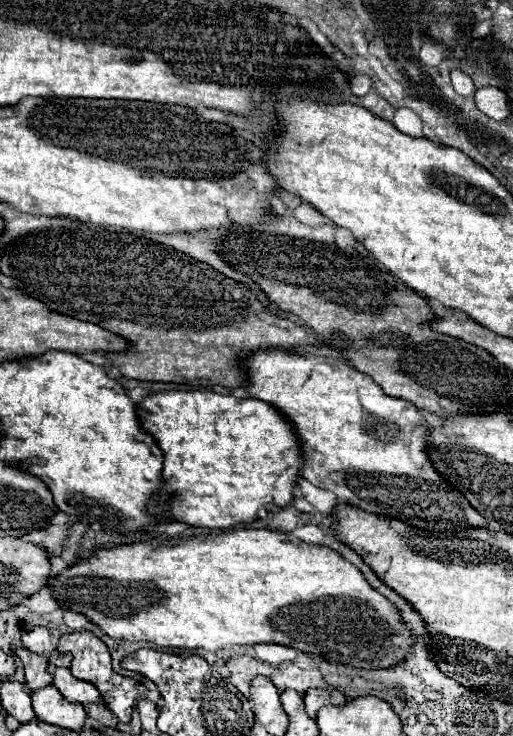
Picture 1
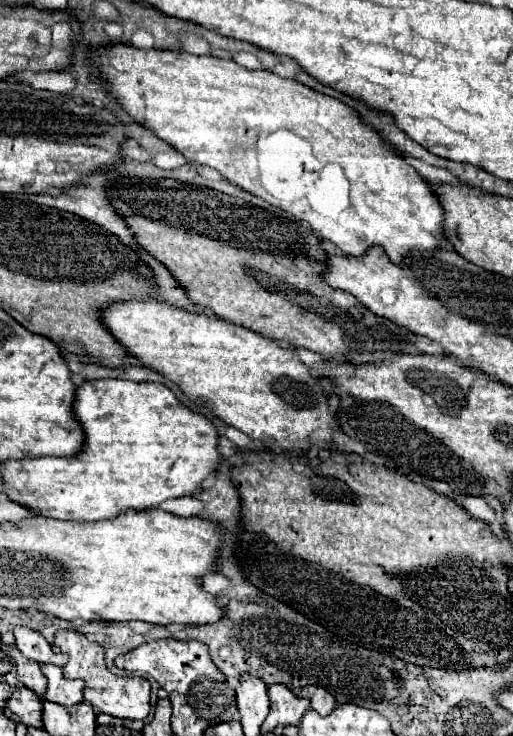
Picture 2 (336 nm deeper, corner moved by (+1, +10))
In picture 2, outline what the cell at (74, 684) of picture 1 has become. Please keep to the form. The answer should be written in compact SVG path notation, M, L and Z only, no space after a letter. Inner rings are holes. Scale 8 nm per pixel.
M42 665L42 673L48 679L48 689L44 693L44 701L52 701L58 705L76 705L84 701L84 681L70 681L62 675L62 669L56 665Z

